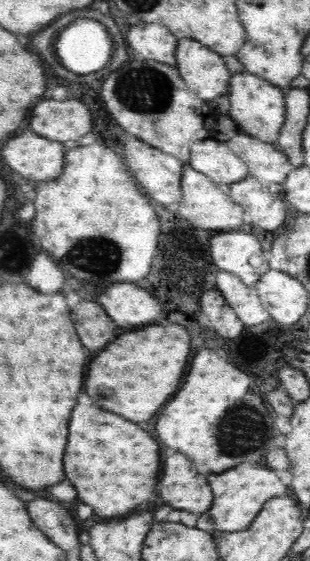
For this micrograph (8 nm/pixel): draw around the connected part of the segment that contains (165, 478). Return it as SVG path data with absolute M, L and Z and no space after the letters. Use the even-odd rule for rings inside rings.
M181 453L165 457L163 473L159 477L157 487L161 499L165 499L169 505L197 515L208 510L214 499L205 475L191 473L191 463L187 463L187 457Z

